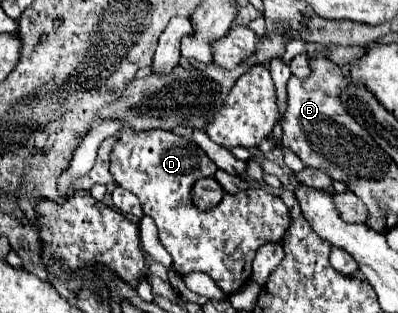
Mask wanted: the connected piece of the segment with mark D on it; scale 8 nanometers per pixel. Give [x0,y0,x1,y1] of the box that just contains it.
[111,129,291,293]

